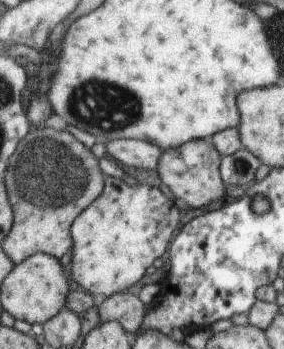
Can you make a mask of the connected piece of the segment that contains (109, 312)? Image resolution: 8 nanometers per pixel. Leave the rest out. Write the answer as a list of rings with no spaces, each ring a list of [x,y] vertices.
[[[127,291],[108,296],[99,307],[100,321],[119,322],[129,333],[139,333],[144,323],[144,303],[137,294]]]

